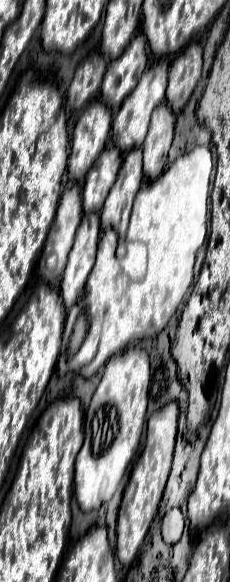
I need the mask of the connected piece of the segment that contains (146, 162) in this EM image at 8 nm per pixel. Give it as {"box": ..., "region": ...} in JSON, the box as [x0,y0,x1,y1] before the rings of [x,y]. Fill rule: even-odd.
{"box":[143,103,175,181],"region":[[[161,103],[153,111],[149,133],[143,143],[143,173],[151,181],[155,181],[165,171],[167,153],[173,139],[173,127],[175,115],[165,103]]]}

